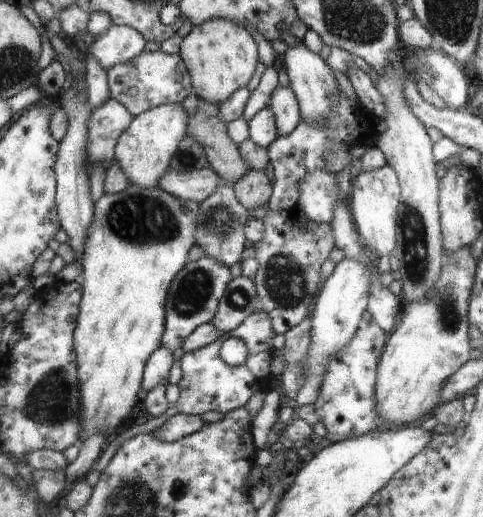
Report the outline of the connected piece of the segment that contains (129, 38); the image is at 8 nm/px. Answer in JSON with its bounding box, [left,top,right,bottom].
[87,25,147,69]

